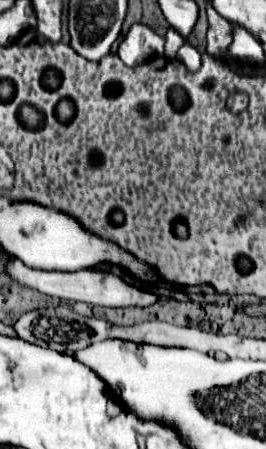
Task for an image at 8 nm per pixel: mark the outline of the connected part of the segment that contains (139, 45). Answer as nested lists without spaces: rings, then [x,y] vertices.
[[[133,24],[131,30],[125,34],[123,42],[117,48],[117,56],[123,60],[125,66],[137,66],[151,56],[163,54],[165,38],[155,34],[145,24]]]

